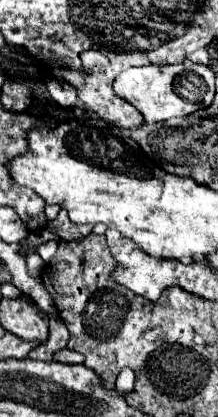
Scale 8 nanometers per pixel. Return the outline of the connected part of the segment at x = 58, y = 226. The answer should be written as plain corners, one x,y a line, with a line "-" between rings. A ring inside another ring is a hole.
60,210
60,214
48,222
48,228
52,232
56,232
62,240
70,242
70,240
80,240
84,236
88,236
92,232
92,224
84,224
84,226
78,226
78,224
72,224
68,220
68,214
64,210

